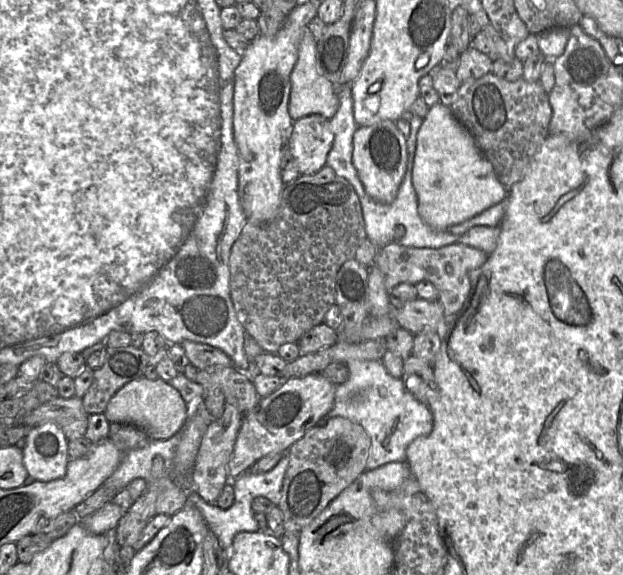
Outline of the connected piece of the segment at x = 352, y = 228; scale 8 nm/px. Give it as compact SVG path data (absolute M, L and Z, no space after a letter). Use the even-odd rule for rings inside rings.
M328 165L318 172L301 175L286 184L281 193L280 207L272 220L265 224L253 224L247 221L238 239L234 242L229 258L230 295L238 320L246 330L247 336L252 337L265 352L276 353L281 345L296 342L311 328L324 323L324 317L336 301L336 275L340 267L348 260L355 259L359 245L367 238L362 208L358 195L348 180L336 174Z

